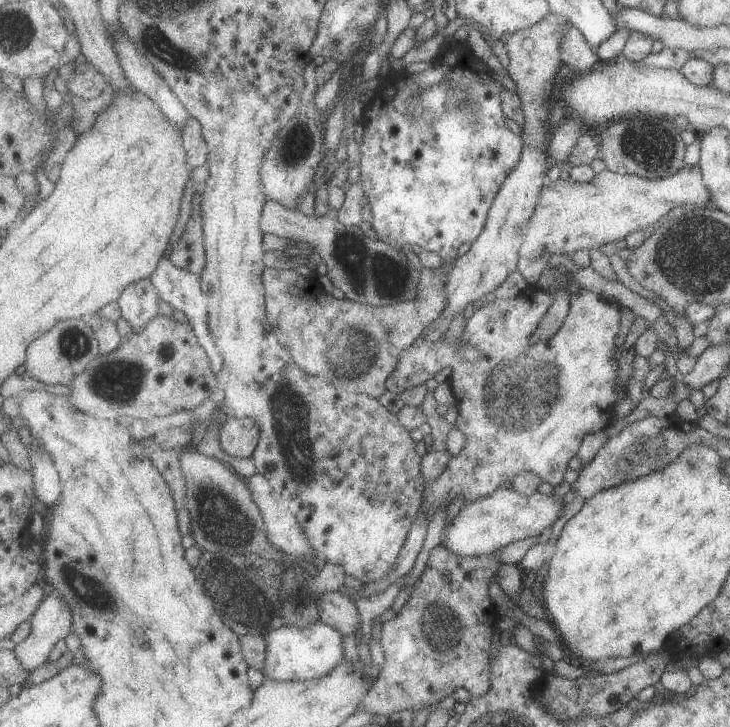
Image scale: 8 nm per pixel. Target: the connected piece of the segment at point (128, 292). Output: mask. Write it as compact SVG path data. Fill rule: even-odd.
M150 278L138 280L127 286L117 301L120 317L126 319L134 332L145 330L145 326L159 314L162 298Z

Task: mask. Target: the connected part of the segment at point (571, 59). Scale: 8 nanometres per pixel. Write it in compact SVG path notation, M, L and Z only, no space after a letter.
M571 27L565 34L564 44L561 45L562 62L572 70L569 77L590 71L591 66L600 59L591 52L590 44L583 38L577 28Z

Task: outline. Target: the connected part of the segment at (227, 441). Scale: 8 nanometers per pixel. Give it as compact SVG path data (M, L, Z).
M253 418L223 419L221 448L232 458L251 458L261 440L261 428Z

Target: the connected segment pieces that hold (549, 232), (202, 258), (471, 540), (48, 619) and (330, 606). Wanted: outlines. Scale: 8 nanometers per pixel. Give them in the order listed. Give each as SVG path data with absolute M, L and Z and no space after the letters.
M684 164L683 167L679 168L675 174L669 174L669 176L665 176L665 178L657 178L655 180L651 180L649 178L641 178L637 175L627 174L627 173L615 173L610 170L603 169L599 173L595 173L593 178L586 183L579 184L578 182L573 182L570 178L567 180L557 179L554 183L549 184L545 183L543 188L541 188L539 193L539 198L537 199L537 204L535 204L535 208L533 214L531 214L531 218L521 226L521 230L523 230L523 242L521 246L519 246L518 256L526 257L526 258L539 258L539 256L543 256L543 254L572 254L577 252L577 250L591 250L593 248L599 248L601 244L609 244L609 242L618 242L622 243L623 238L626 234L636 230L645 231L646 229L652 229L655 225L657 225L662 219L666 218L667 212L676 207L683 207L686 205L693 205L695 207L705 207L709 206L709 190L705 188L705 184L702 182L700 168L698 164Z
M194 184L195 193L191 201L191 214L179 240L172 246L170 259L175 266L189 270L201 277L207 266L207 250L204 240L204 218L202 215L204 185Z
M505 486L491 496L464 504L457 516L446 522L440 540L453 554L462 557L490 555L516 540L539 536L547 526L557 520L561 511L561 497L544 495L537 491L525 496L511 486Z
M50 589L31 618L31 632L24 641L16 644L15 654L29 672L47 664L49 654L60 640L74 631L73 610L59 590Z
M342 591L327 592L319 600L322 621L340 630L344 635L359 631L361 612Z

